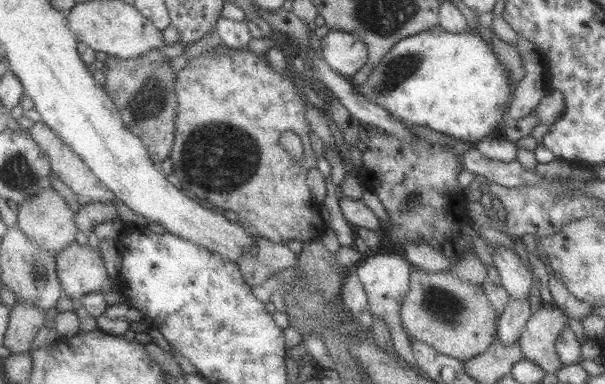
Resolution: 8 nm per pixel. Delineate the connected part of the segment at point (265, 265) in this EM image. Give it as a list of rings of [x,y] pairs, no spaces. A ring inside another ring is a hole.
[[[260,236],[257,242],[259,249],[244,255],[239,262],[245,278],[252,286],[270,284],[276,272],[296,267],[299,263],[300,254],[291,250],[287,244],[272,242],[265,236]]]

